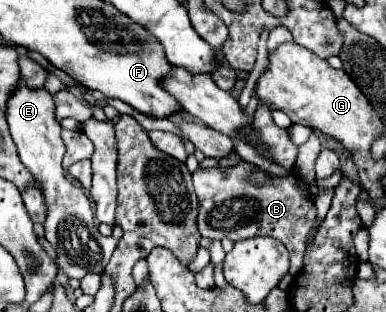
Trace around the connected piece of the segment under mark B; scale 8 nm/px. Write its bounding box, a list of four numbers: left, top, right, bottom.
[194,161,316,277]

